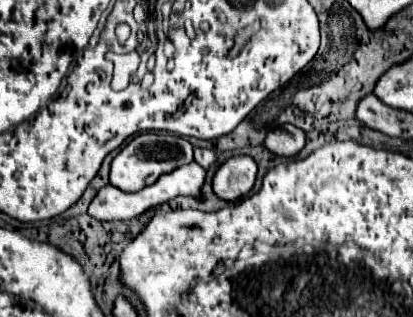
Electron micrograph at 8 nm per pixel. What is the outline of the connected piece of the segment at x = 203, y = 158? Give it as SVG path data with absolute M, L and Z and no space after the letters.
M195 149L195 163L199 163L203 169L207 169L215 161L213 149Z

